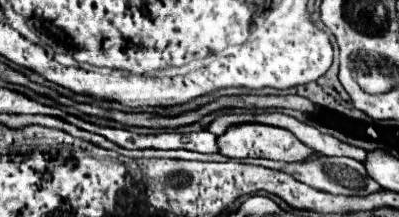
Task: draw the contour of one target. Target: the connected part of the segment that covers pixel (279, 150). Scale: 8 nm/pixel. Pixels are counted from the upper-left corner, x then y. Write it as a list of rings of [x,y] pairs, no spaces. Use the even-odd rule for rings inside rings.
[[[262,123],[232,125],[220,137],[216,137],[216,145],[218,145],[218,151],[226,157],[266,157],[266,159],[280,159],[280,161],[302,161],[306,157],[318,155],[314,149],[298,141],[290,131],[282,127],[262,125]]]

